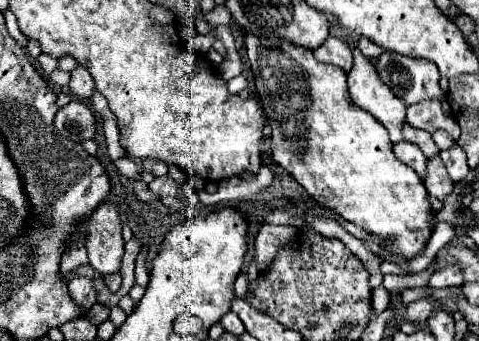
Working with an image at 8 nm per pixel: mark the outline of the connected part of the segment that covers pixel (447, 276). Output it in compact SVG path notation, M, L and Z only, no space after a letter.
M447 265L445 269L439 269L439 273L433 273L433 277L429 279L431 289L445 289L461 283L463 283L463 277L461 277L459 265Z

